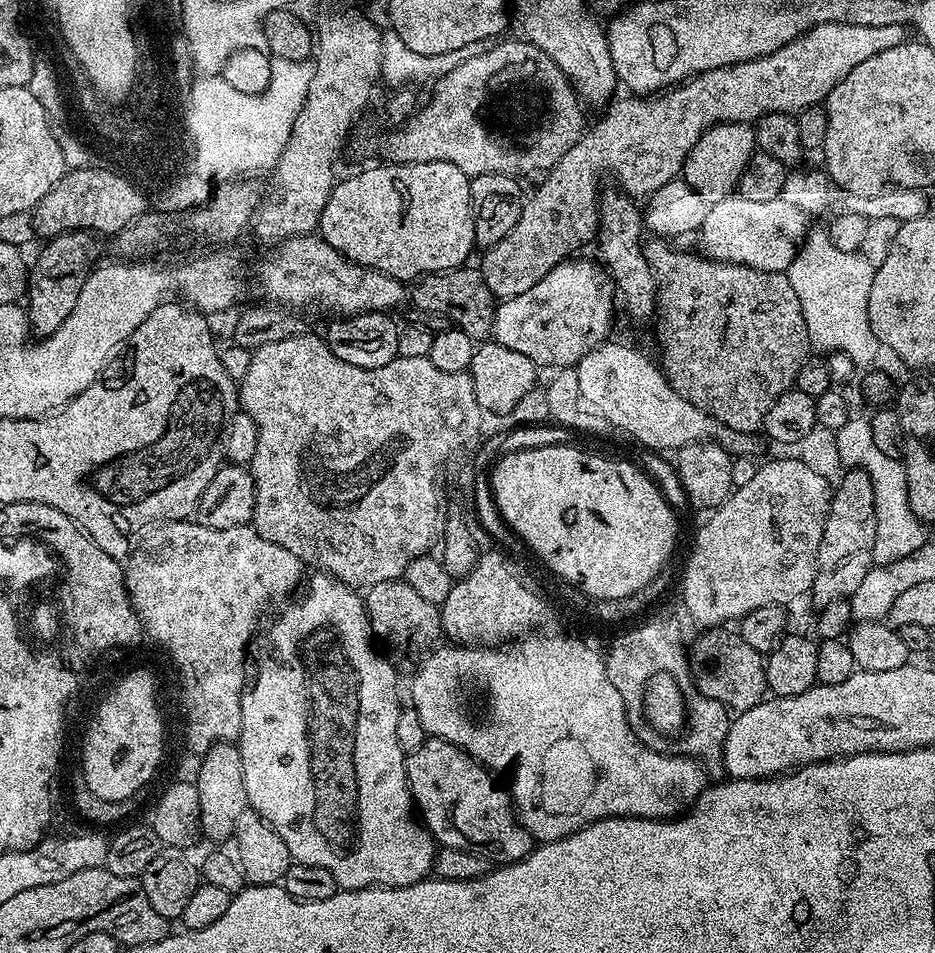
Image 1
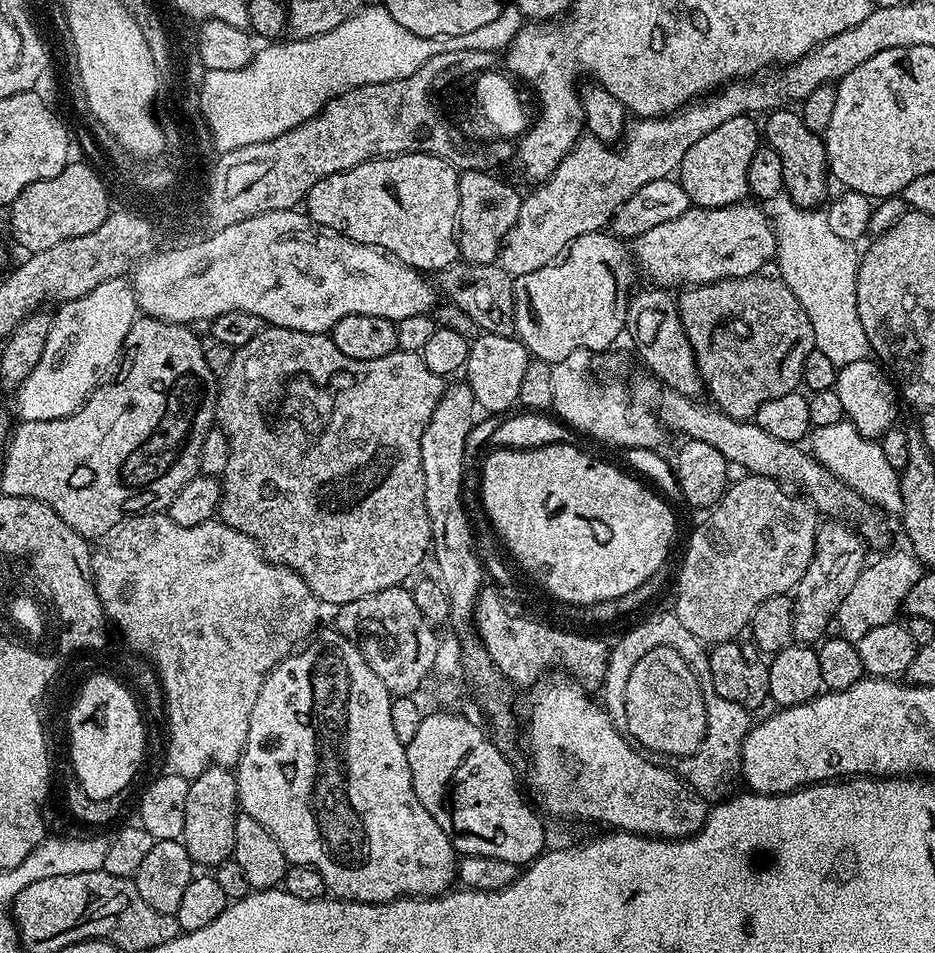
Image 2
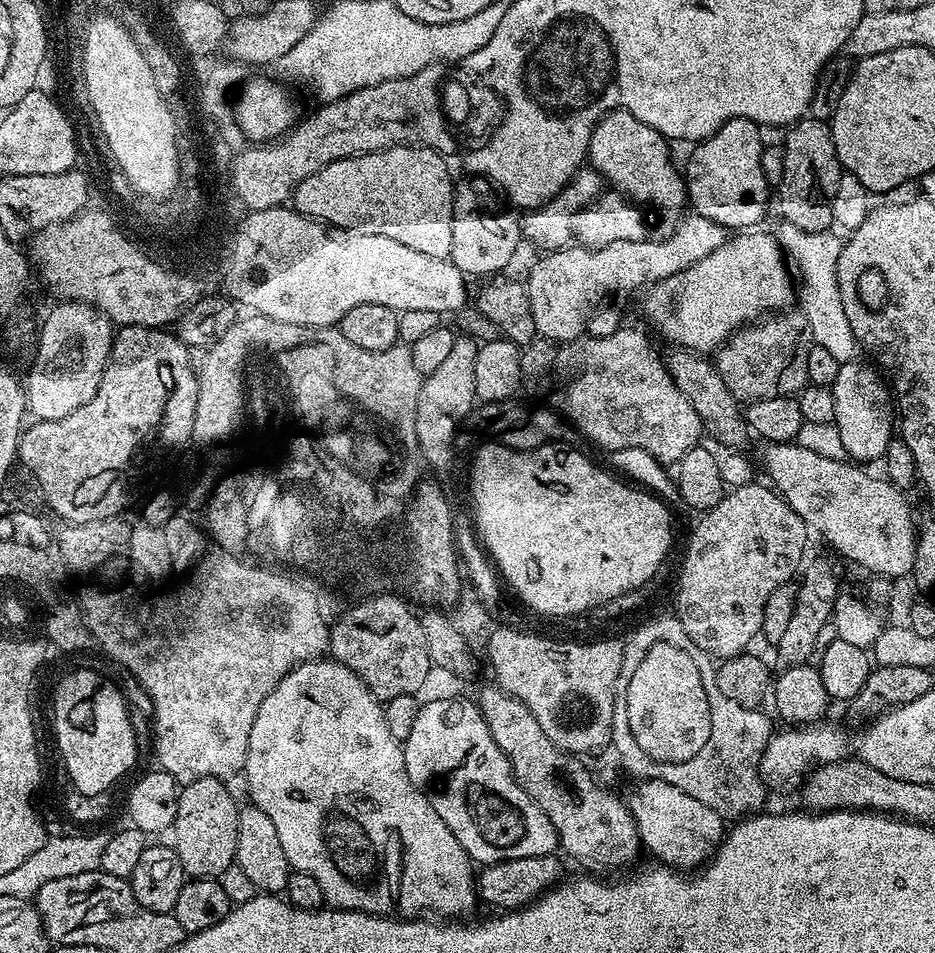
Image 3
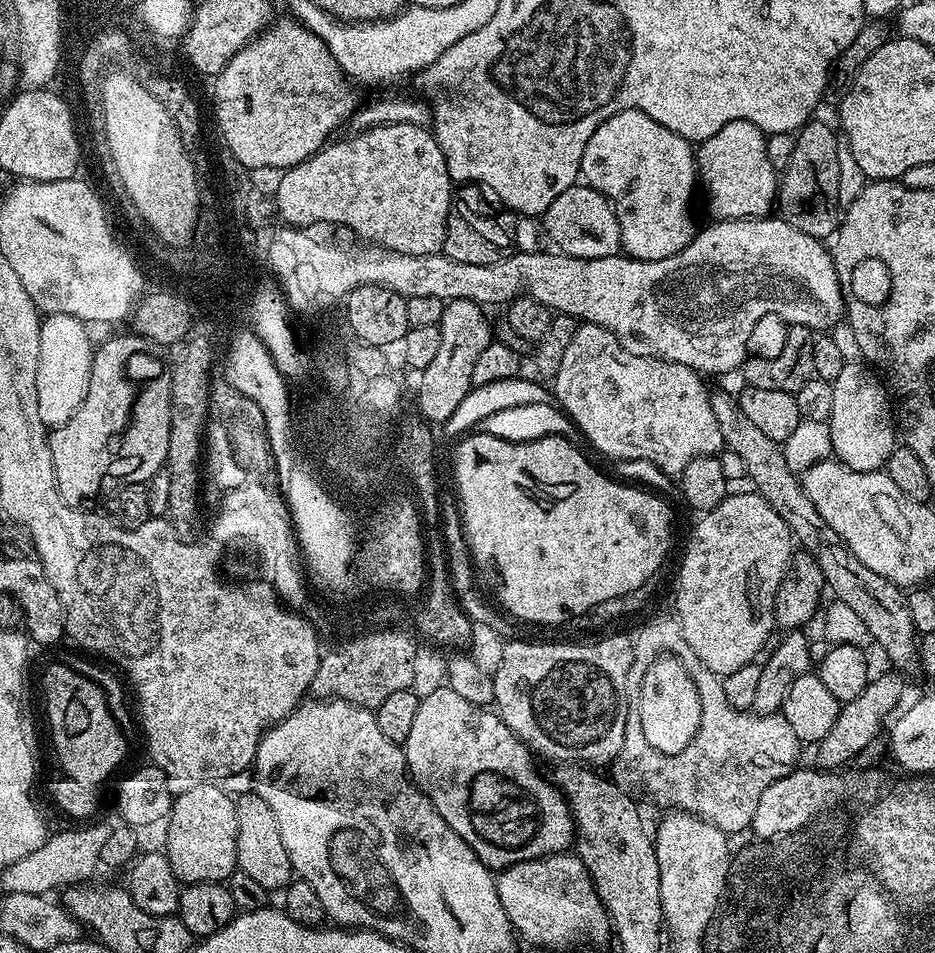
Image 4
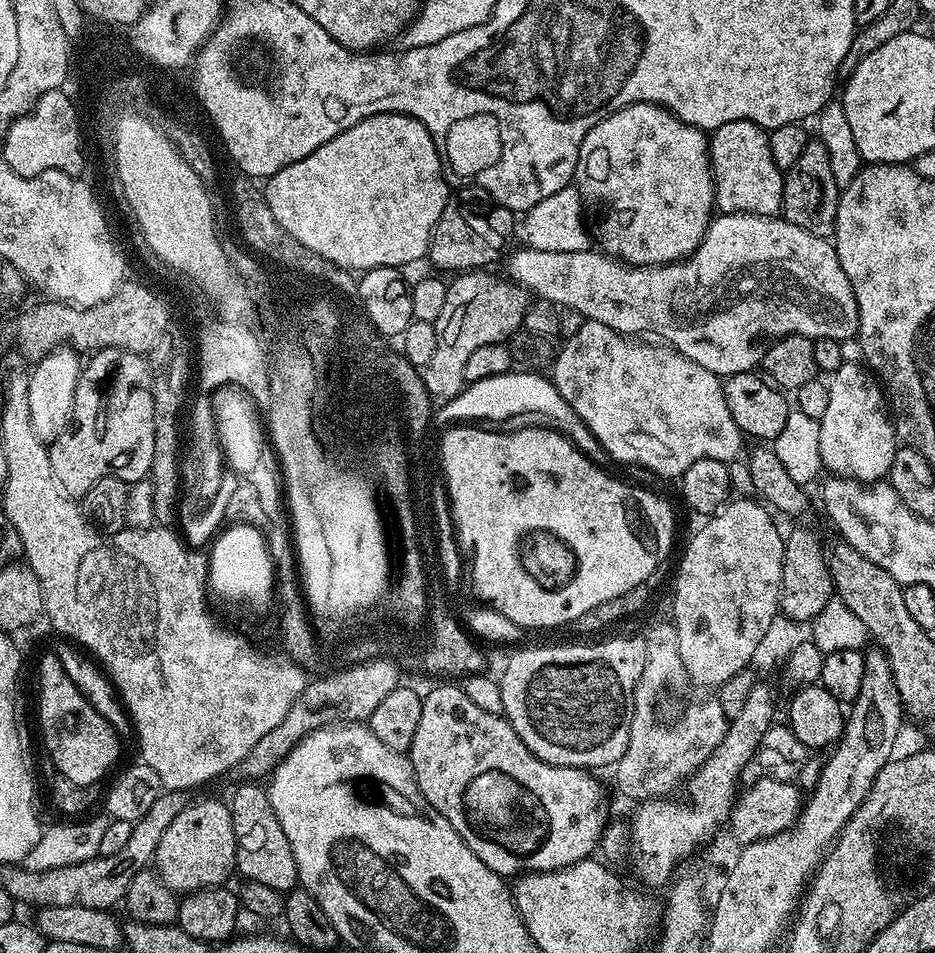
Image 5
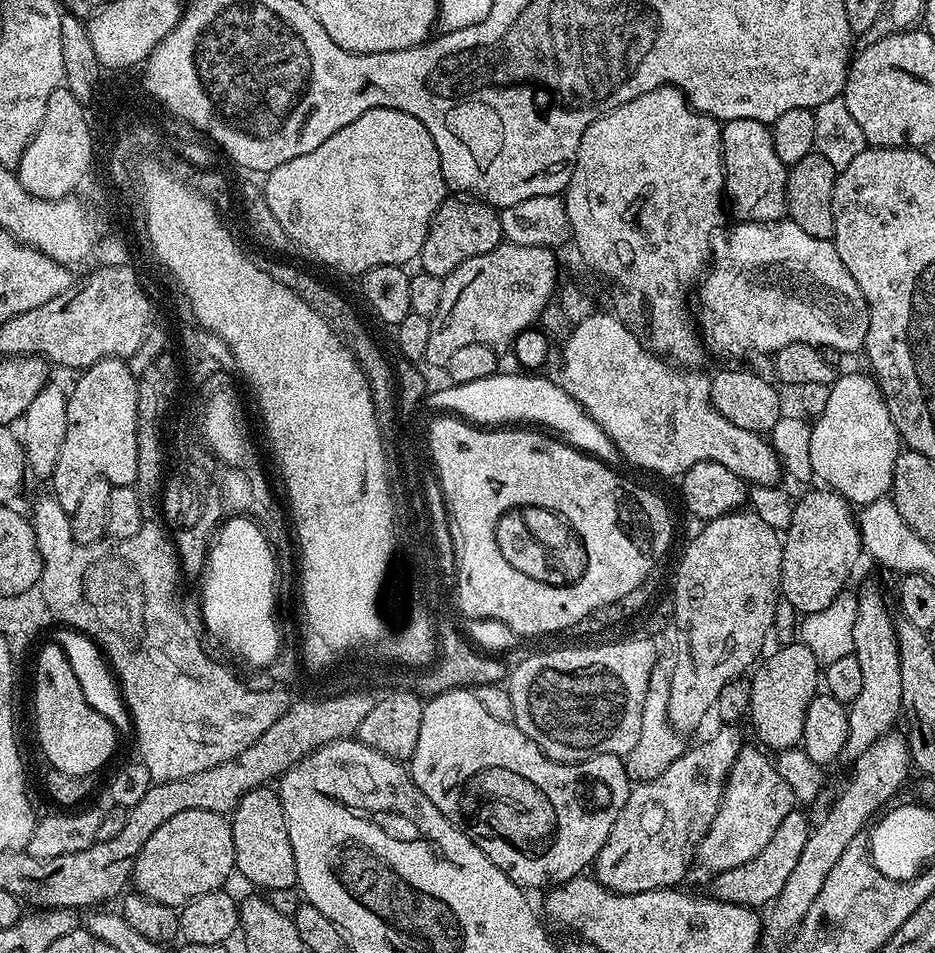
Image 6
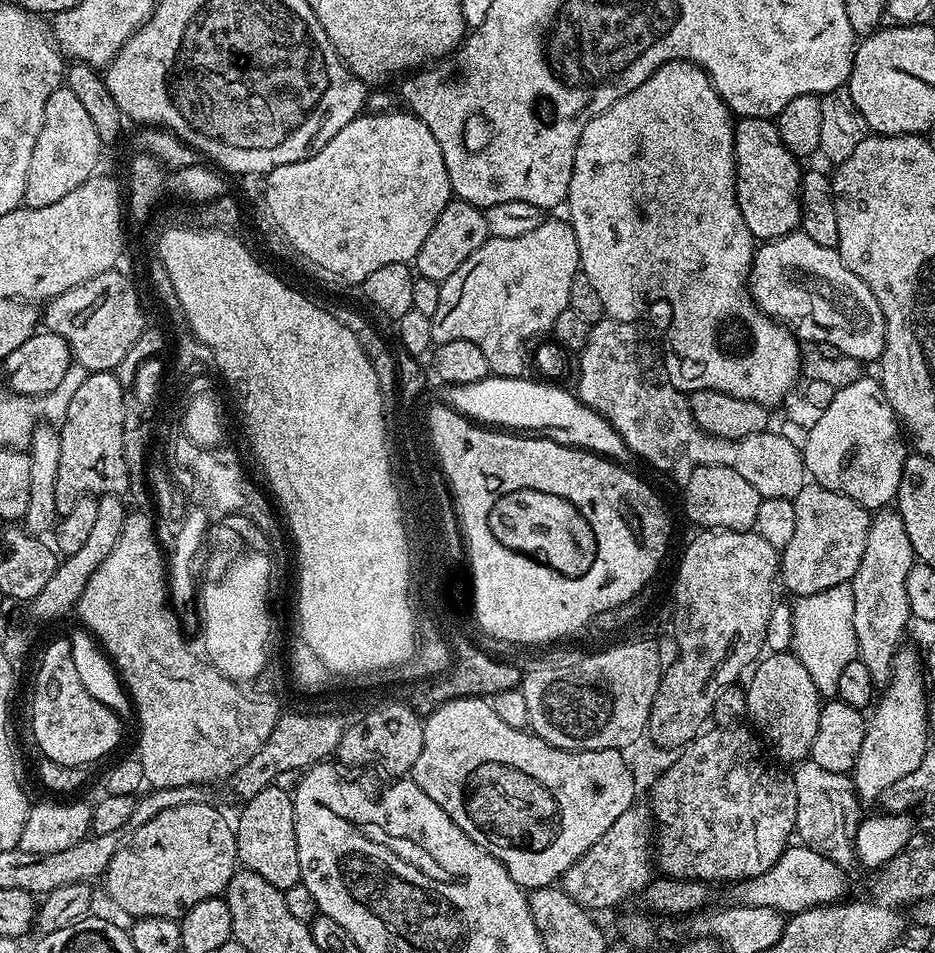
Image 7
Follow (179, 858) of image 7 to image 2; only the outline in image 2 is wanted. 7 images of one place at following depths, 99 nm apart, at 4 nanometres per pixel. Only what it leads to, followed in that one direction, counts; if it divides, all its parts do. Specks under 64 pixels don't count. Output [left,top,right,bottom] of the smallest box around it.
[182,767,238,866]

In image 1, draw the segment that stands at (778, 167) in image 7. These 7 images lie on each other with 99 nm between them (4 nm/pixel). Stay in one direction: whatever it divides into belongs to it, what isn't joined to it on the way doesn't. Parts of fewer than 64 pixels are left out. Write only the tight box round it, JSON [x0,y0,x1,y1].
[678,121,757,201]

